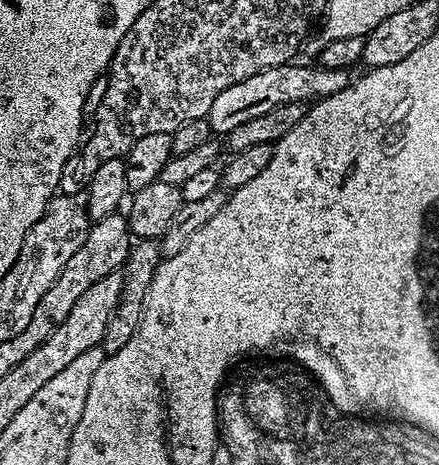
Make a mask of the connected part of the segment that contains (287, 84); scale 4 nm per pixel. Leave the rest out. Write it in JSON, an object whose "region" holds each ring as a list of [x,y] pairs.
{"region":[[[297,63],[280,64],[259,74],[251,74],[251,78],[243,78],[243,82],[235,82],[235,86],[227,86],[227,90],[223,90],[219,98],[211,102],[211,110],[207,117],[210,129],[214,133],[227,134],[242,122],[259,118],[259,114],[267,114],[267,110],[275,110],[275,106],[283,106],[287,102],[305,104],[326,100],[331,94],[339,94],[339,90],[348,88],[351,83],[350,73],[346,69],[331,70],[320,66],[312,68],[309,64]]]}

